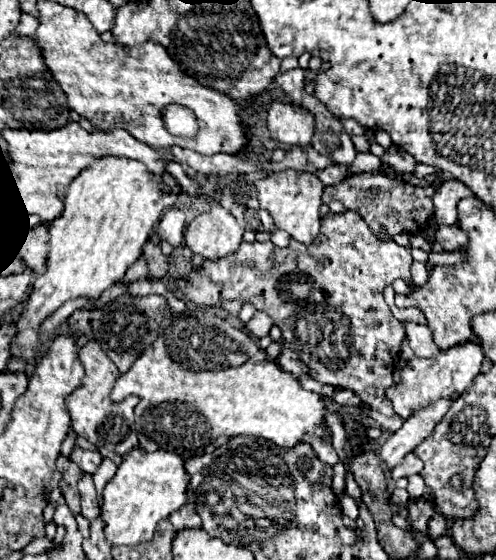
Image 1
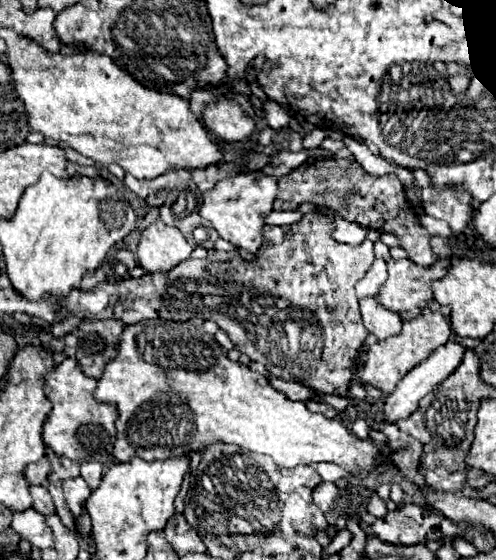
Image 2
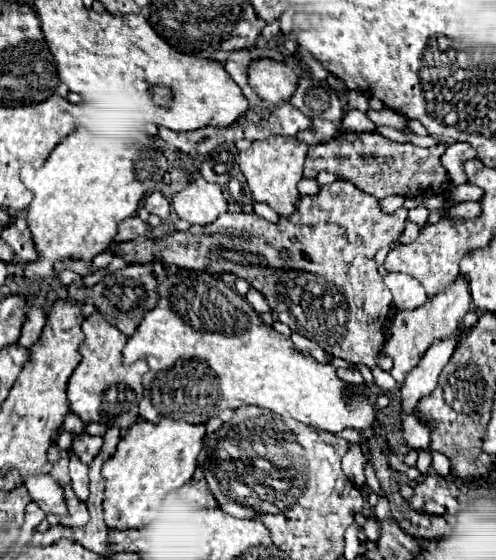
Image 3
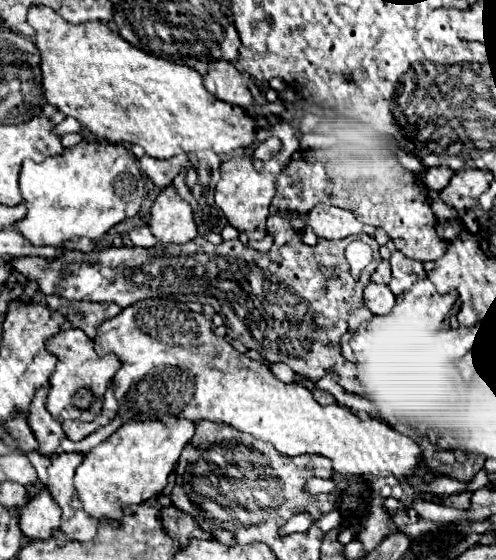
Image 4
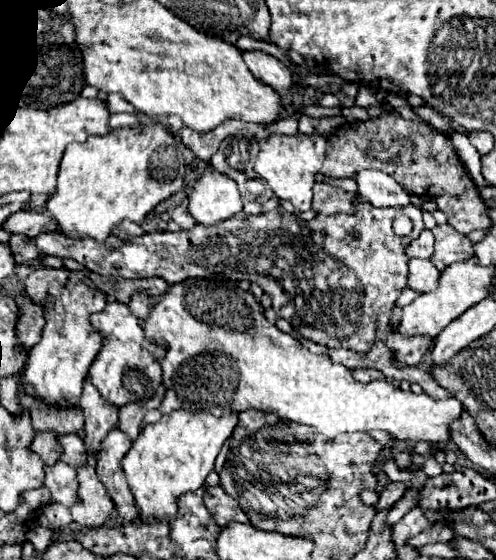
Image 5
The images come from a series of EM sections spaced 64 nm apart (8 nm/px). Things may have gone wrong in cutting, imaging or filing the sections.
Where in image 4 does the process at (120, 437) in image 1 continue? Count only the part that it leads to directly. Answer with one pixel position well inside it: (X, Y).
(78, 387)

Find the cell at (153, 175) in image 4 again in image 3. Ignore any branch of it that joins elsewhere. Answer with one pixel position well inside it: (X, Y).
(198, 143)

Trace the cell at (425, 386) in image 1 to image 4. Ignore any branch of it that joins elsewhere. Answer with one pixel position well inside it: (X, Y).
(419, 312)

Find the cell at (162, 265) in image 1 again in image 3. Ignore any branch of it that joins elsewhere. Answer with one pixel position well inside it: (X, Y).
(134, 227)

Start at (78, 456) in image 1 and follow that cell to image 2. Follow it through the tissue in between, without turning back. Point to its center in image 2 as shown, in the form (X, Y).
(77, 491)

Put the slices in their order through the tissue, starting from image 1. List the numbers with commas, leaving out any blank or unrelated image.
1, 3, 2, 5, 4

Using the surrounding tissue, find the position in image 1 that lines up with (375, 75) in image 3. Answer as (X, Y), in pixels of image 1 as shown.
(384, 112)

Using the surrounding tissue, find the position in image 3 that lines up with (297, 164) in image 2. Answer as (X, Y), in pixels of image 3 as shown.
(330, 130)

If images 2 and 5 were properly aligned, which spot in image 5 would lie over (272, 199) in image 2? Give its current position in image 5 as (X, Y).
(321, 158)

